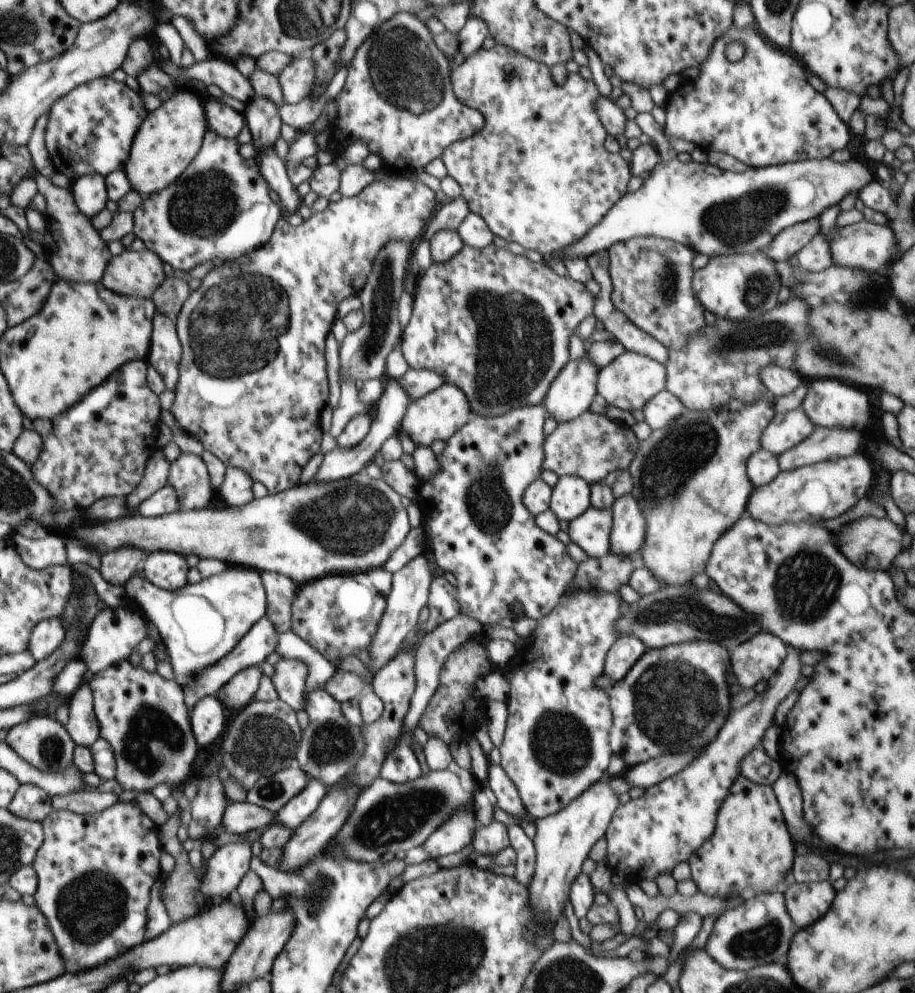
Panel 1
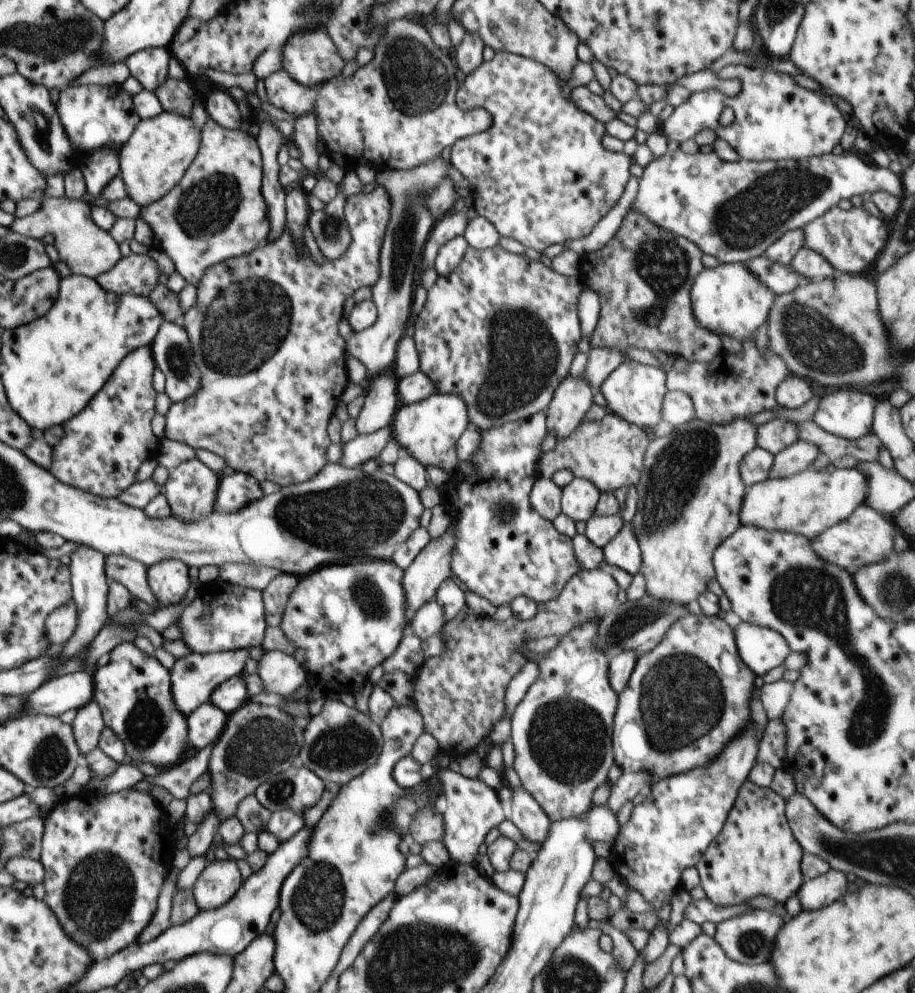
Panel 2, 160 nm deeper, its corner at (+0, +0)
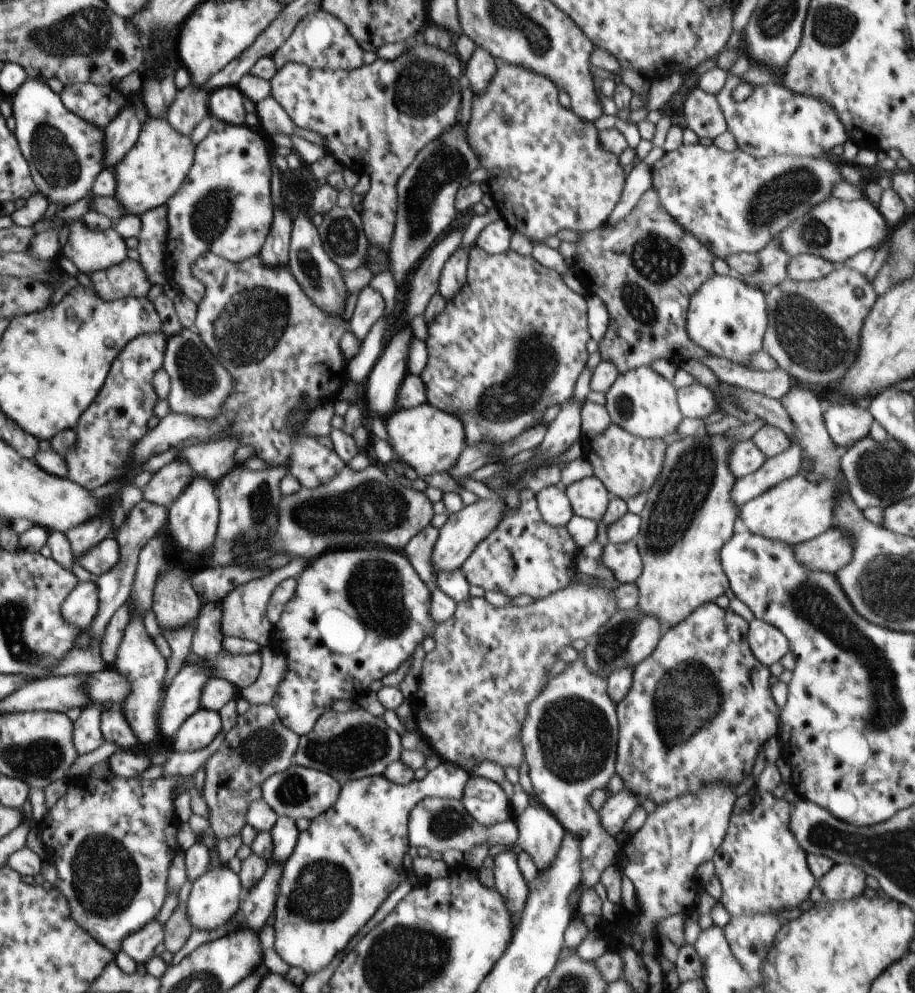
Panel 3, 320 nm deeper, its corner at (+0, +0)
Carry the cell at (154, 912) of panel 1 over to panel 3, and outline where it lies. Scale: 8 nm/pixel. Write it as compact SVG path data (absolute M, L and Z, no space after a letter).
M156 919L146 924L142 930L126 936L122 942L124 951L135 963L147 962L156 947L164 940L164 928Z

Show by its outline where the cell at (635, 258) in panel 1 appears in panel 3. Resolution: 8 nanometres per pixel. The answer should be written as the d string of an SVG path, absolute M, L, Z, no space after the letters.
M650 187L630 214L618 226L600 226L589 233L579 233L576 243L578 254L574 262L575 275L592 295L601 297L610 320L606 334L599 342L599 353L604 361L614 363L619 373L633 368L650 367L655 360L670 360L676 364L712 356L694 344L687 332L687 312L690 298L702 282L712 278L715 256L690 232L682 230L678 222L662 208L660 197Z

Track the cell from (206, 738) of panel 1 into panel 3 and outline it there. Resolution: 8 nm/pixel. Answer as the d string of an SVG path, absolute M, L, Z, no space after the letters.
M200 708L188 718L170 744L175 752L193 752L206 748L221 732L219 712Z

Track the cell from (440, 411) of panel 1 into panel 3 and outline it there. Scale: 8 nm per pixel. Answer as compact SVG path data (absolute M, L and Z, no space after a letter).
M428 402L416 407L398 408L384 423L395 455L414 469L418 477L450 472L466 445L462 420L456 414L440 410Z

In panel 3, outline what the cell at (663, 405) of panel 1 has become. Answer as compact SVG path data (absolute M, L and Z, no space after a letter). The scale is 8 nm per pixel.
M702 383L680 387L677 390L678 408L684 418L704 419L716 411L716 398Z

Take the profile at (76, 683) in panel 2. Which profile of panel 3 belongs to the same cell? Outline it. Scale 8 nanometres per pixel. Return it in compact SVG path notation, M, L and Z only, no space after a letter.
M106 668L101 672L90 674L86 684L86 694L91 704L102 706L110 702L112 705L120 705L130 692L130 680L126 680L118 670Z

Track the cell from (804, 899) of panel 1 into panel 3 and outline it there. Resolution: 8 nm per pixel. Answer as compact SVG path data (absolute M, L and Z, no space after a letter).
M840 863L835 864L818 883L828 901L850 901L866 890L866 876L857 864Z

